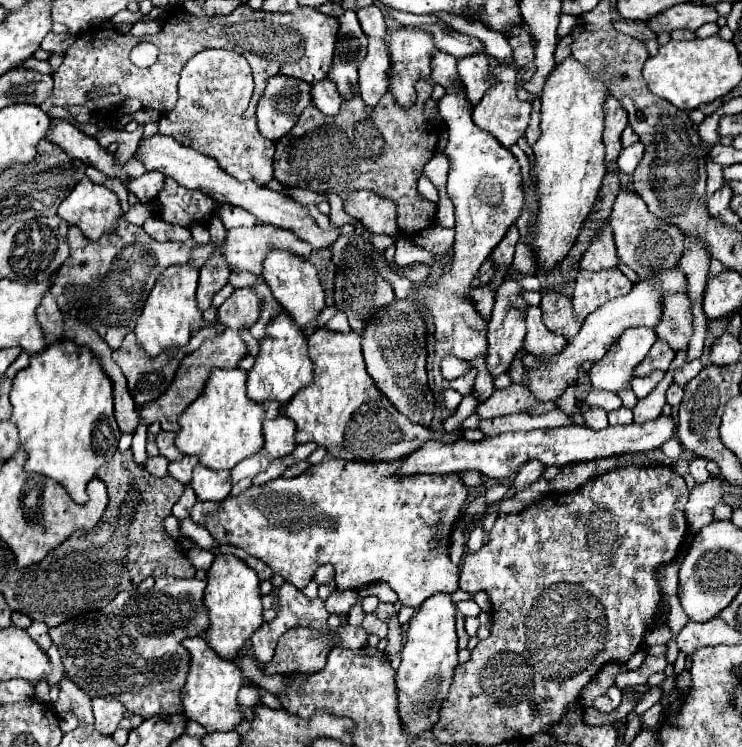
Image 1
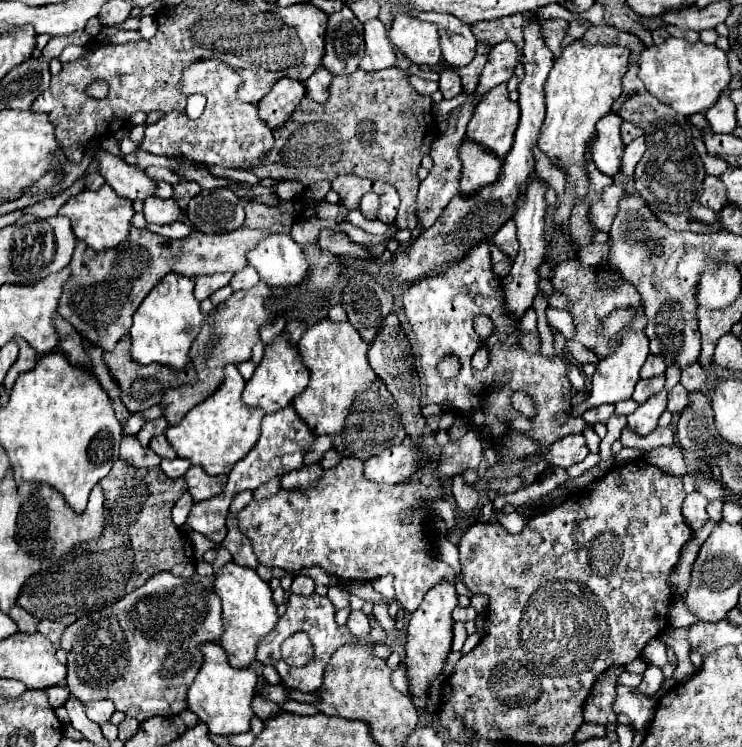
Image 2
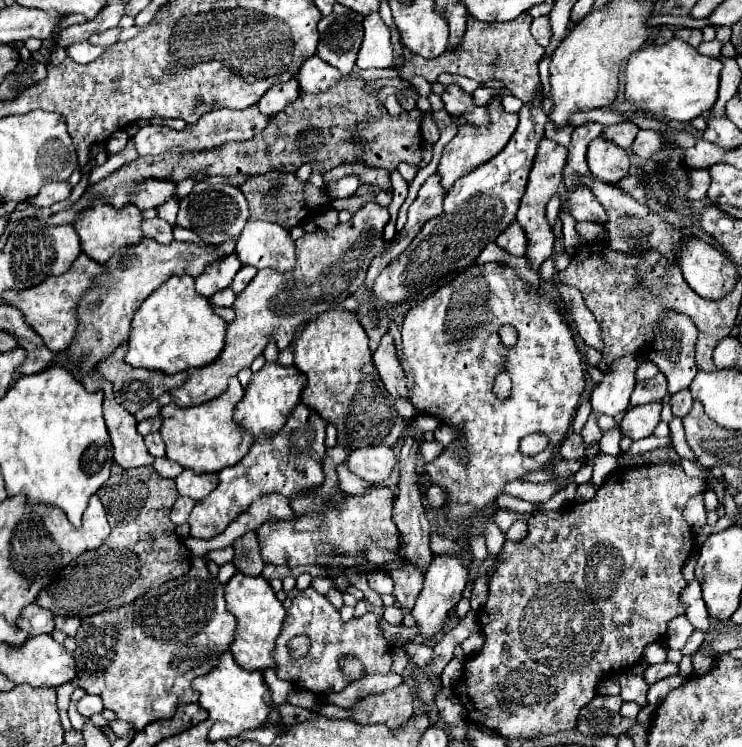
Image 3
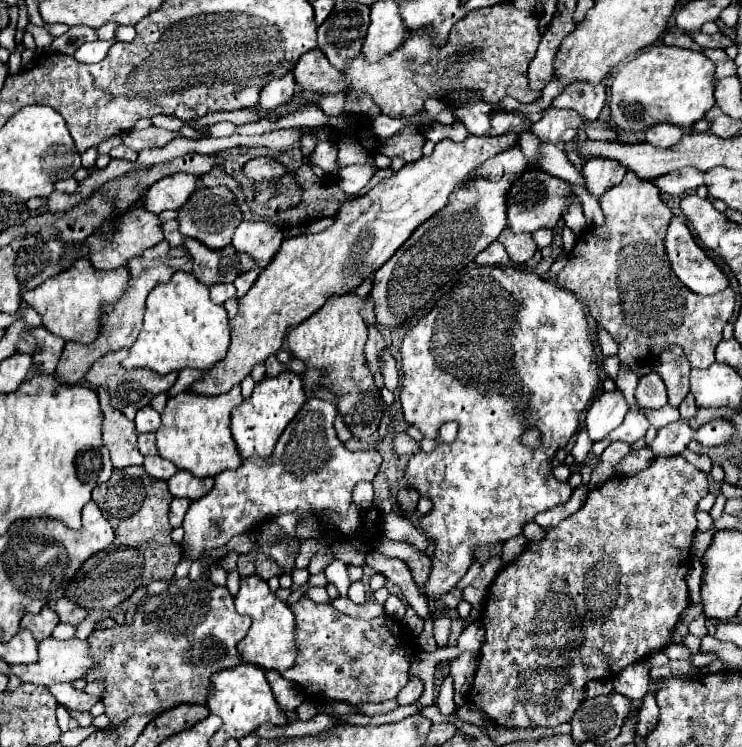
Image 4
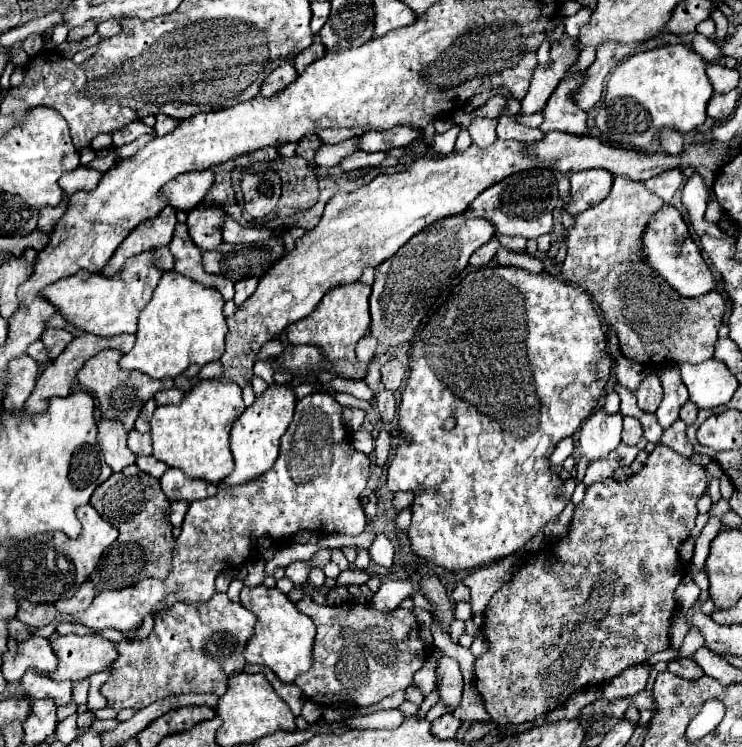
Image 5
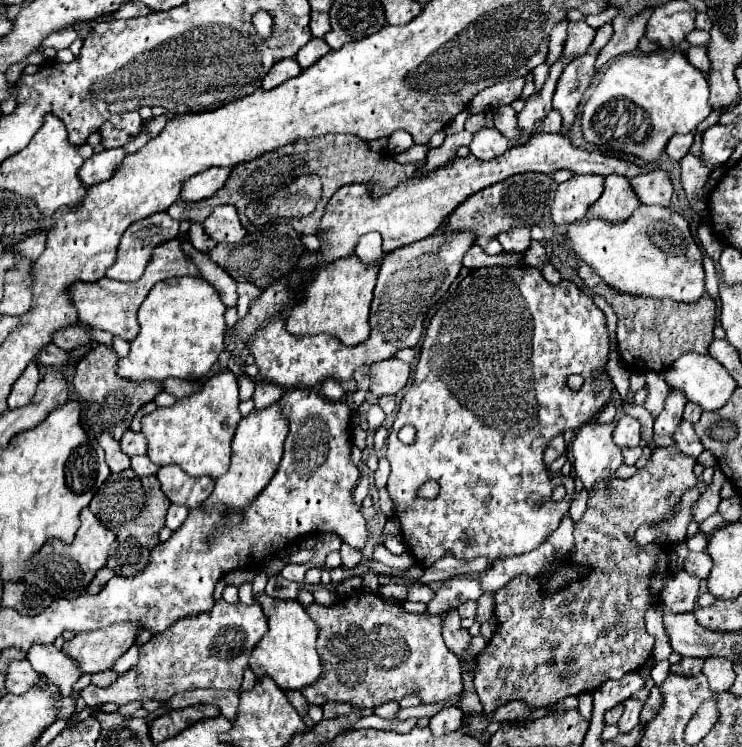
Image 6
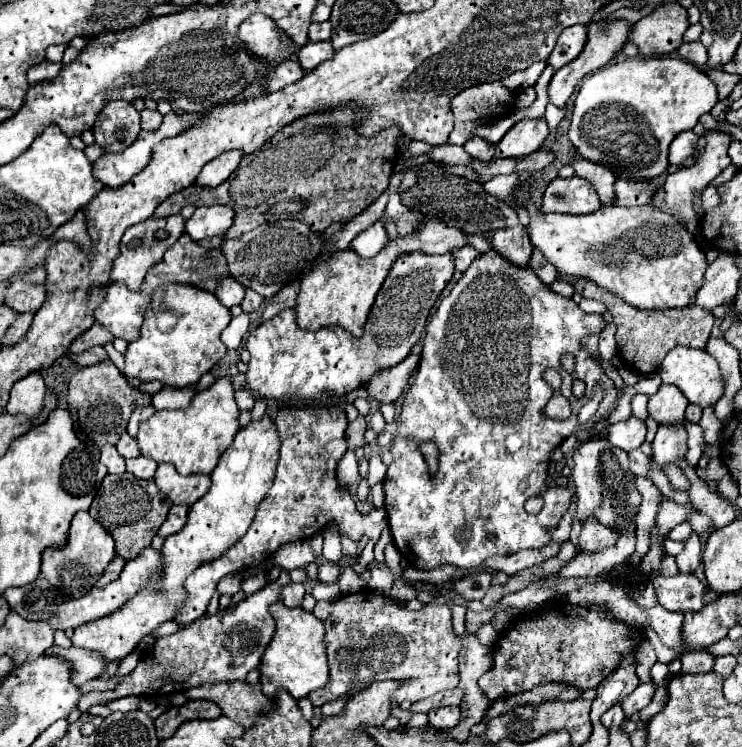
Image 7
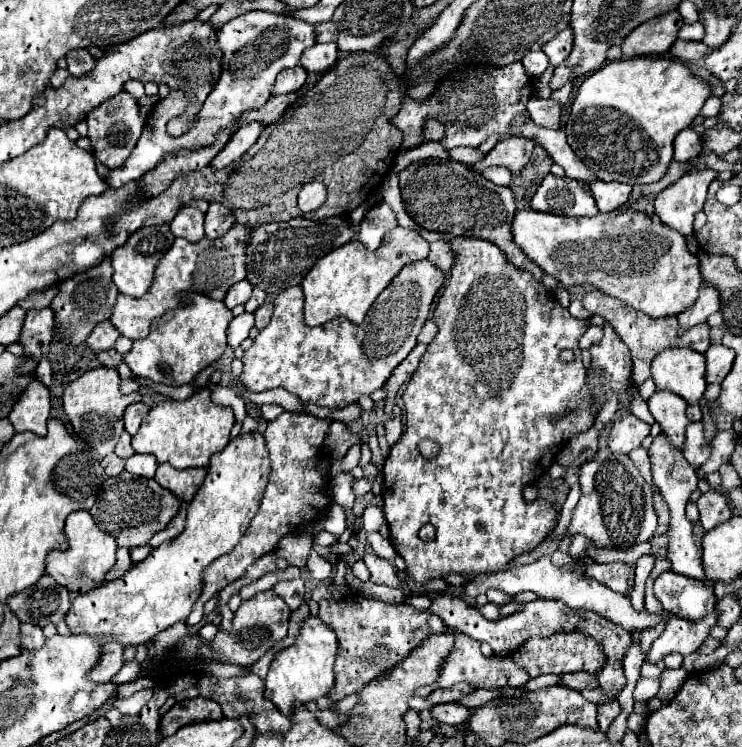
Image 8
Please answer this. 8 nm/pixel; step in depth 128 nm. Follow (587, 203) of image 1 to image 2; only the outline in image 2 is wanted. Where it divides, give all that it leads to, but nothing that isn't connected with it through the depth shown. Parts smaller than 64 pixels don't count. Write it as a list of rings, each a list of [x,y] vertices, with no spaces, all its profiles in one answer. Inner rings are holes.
[[[574,40],[554,60],[550,76],[546,80],[546,120],[540,130],[538,148],[546,156],[556,156],[560,168],[566,172],[566,192],[558,198],[554,220],[558,224],[568,222],[574,196],[588,192],[588,176],[584,172],[584,152],[592,142],[596,122],[606,116],[622,94],[622,76],[628,70],[630,50],[616,44],[586,44]]]

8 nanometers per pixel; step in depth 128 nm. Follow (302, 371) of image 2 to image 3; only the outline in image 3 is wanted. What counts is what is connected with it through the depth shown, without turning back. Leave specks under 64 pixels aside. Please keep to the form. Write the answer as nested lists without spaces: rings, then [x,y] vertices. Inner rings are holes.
[[[264,364],[260,372],[252,374],[246,394],[234,410],[236,424],[240,424],[242,430],[248,430],[248,434],[252,434],[254,440],[258,440],[260,434],[266,434],[266,436],[272,436],[272,432],[276,434],[284,426],[292,410],[300,404],[304,386],[306,386],[306,376],[298,368],[294,366],[284,368],[280,364]]]

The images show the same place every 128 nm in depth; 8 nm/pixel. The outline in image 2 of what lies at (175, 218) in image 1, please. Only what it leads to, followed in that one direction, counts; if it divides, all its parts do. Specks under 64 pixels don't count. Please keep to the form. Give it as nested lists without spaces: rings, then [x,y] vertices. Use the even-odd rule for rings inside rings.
[[[180,182],[180,184],[176,184],[174,186],[174,200],[178,202],[178,206],[184,210],[186,208],[186,204],[188,204],[188,200],[192,198],[192,196],[196,196],[196,192],[200,192],[200,186],[196,184],[196,182]]]

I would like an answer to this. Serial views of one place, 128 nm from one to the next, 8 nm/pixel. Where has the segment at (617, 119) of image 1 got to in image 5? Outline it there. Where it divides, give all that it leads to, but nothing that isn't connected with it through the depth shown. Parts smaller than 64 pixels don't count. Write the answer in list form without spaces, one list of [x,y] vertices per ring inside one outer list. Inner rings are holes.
[[[592,170],[592,172],[576,172],[570,176],[570,194],[564,204],[564,212],[568,216],[574,216],[588,208],[590,204],[598,204],[604,200],[604,196],[610,192],[614,176],[608,176],[608,172]]]

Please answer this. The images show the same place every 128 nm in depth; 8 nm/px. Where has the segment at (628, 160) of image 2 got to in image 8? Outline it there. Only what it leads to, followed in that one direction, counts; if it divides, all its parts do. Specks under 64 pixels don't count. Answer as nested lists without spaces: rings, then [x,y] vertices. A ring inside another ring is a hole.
[[[692,128],[682,130],[674,140],[674,160],[676,162],[690,162],[700,154],[700,150],[702,150],[700,136]]]

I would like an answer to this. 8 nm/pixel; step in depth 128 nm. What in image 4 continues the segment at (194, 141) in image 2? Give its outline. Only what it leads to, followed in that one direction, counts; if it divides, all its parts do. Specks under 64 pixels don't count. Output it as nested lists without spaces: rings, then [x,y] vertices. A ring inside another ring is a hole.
[[[150,126],[146,130],[140,130],[140,136],[136,136],[136,130],[132,130],[132,132],[124,132],[120,138],[128,148],[140,152],[142,148],[150,148],[150,146],[166,146],[176,136],[178,132],[168,132],[168,130]]]

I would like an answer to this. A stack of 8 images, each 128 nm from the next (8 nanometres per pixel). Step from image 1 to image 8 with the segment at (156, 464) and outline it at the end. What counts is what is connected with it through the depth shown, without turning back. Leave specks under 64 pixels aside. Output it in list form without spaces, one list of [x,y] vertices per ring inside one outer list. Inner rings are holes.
[[[114,452],[108,454],[104,460],[102,460],[102,468],[106,472],[106,476],[118,476],[122,470],[124,470],[124,460],[120,460]]]

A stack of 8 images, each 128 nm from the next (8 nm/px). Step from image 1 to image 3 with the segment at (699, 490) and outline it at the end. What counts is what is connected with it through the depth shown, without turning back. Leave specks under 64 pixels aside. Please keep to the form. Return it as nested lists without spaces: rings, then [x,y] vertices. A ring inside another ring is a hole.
[[[702,494],[688,500],[688,504],[684,508],[684,518],[688,520],[688,524],[692,524],[694,530],[706,526],[706,508],[704,508],[704,502],[702,502]]]

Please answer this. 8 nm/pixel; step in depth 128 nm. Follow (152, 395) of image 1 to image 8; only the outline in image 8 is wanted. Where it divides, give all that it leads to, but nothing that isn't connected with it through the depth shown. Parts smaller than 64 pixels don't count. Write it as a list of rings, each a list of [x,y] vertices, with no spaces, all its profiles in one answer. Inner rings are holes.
[[[108,366],[82,374],[64,390],[64,412],[70,420],[70,424],[74,426],[74,432],[84,442],[88,442],[100,456],[106,456],[114,450],[116,440],[120,438],[120,434],[124,430],[124,422],[122,422],[124,408],[134,402],[140,402],[140,394],[138,392],[132,392],[126,396],[120,394],[118,370],[108,368]]]

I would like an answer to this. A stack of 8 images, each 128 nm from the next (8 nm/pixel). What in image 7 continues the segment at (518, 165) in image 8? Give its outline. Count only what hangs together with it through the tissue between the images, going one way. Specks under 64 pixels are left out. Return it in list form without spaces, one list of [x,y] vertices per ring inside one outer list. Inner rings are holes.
[[[544,118],[522,120],[512,126],[506,136],[496,144],[494,158],[516,158],[528,156],[540,148],[548,134],[548,124]]]

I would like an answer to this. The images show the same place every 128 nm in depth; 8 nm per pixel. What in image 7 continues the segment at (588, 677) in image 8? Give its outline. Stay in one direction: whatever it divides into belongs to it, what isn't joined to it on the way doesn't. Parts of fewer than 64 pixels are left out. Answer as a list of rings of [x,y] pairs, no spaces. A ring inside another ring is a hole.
[[[548,682],[548,684],[540,684],[536,686],[534,690],[530,692],[522,692],[522,694],[516,694],[512,698],[506,698],[506,704],[510,706],[516,706],[516,704],[540,704],[544,700],[550,700],[550,698],[560,698],[560,700],[574,700],[574,698],[580,698],[582,696],[582,690],[572,686],[572,684],[566,684],[566,682]]]

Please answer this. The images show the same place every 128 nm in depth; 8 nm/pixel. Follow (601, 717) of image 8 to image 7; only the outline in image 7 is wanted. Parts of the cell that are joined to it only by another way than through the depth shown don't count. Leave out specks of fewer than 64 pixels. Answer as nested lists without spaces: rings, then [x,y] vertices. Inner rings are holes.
[[[620,704],[612,706],[610,710],[606,710],[606,712],[602,714],[602,724],[604,724],[606,728],[610,728],[612,724],[620,724],[622,720],[624,720],[624,712],[622,712],[622,706],[620,706]]]

